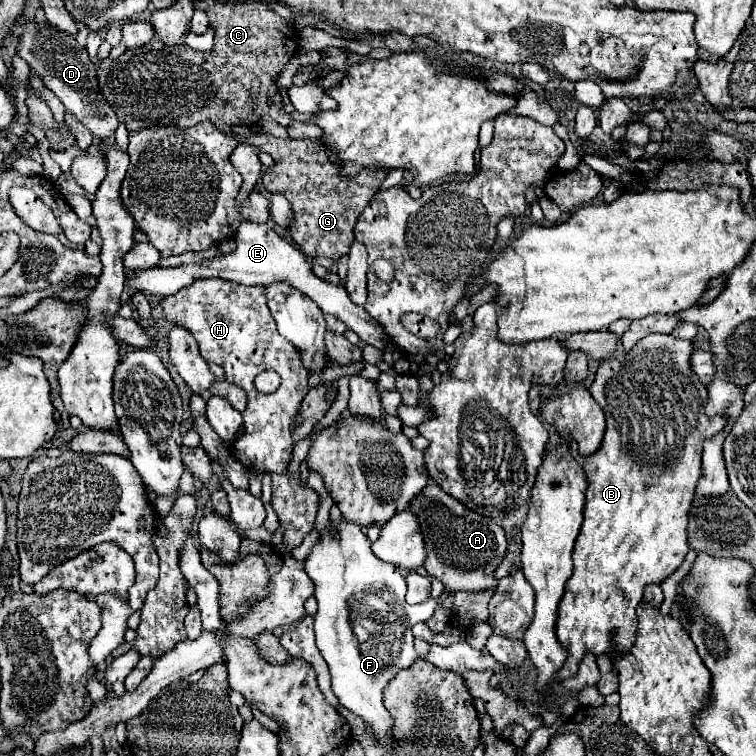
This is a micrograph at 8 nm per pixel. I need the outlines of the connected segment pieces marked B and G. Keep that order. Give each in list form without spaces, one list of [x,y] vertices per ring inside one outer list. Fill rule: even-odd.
[[[652,333],[620,357],[602,361],[590,385],[592,397],[606,415],[606,433],[600,449],[588,457],[578,451],[574,439],[568,441],[568,451],[582,465],[588,487],[584,523],[572,553],[574,573],[566,581],[566,591],[558,607],[556,637],[570,653],[558,673],[558,681],[578,671],[584,651],[592,651],[594,655],[616,651],[616,647],[618,651],[630,651],[638,625],[636,605],[642,599],[644,587],[672,575],[688,553],[686,527],[694,489],[702,471],[702,443],[724,431],[728,423],[726,415],[708,417],[704,413],[708,391],[692,369],[690,357],[694,349],[690,339]]]
[[[252,135],[244,139],[250,145],[256,145],[260,151],[266,151],[274,157],[274,167],[266,169],[262,175],[262,185],[266,191],[282,193],[290,205],[292,205],[292,223],[288,227],[294,243],[312,259],[312,257],[328,257],[338,261],[342,255],[348,253],[352,241],[354,241],[354,223],[358,221],[358,215],[362,209],[370,203],[374,193],[380,189],[382,181],[388,177],[390,169],[378,167],[368,169],[364,167],[358,175],[348,177],[342,175],[342,161],[338,159],[338,151],[330,151],[326,145],[318,143],[316,139],[276,139],[272,135]]]

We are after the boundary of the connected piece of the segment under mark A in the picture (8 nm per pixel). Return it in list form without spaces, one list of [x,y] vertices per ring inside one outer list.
[[[430,479],[422,493],[410,503],[410,511],[418,515],[422,527],[428,551],[424,569],[428,575],[438,577],[450,591],[486,591],[496,587],[494,571],[504,559],[508,541],[504,529],[494,519],[466,509],[458,499],[446,495],[434,479]]]

